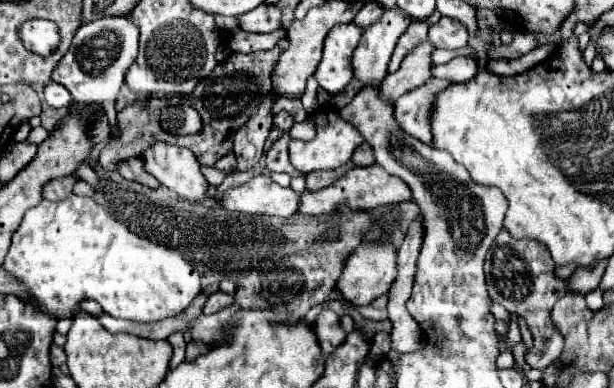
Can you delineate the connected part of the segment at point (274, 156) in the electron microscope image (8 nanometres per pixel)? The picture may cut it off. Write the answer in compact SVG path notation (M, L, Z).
M285 132L279 140L275 140L271 144L271 148L267 150L267 168L271 172L285 172L289 174L291 178L295 176L305 176L303 172L295 170L289 162L289 153L288 153L288 144L289 144L289 132Z

